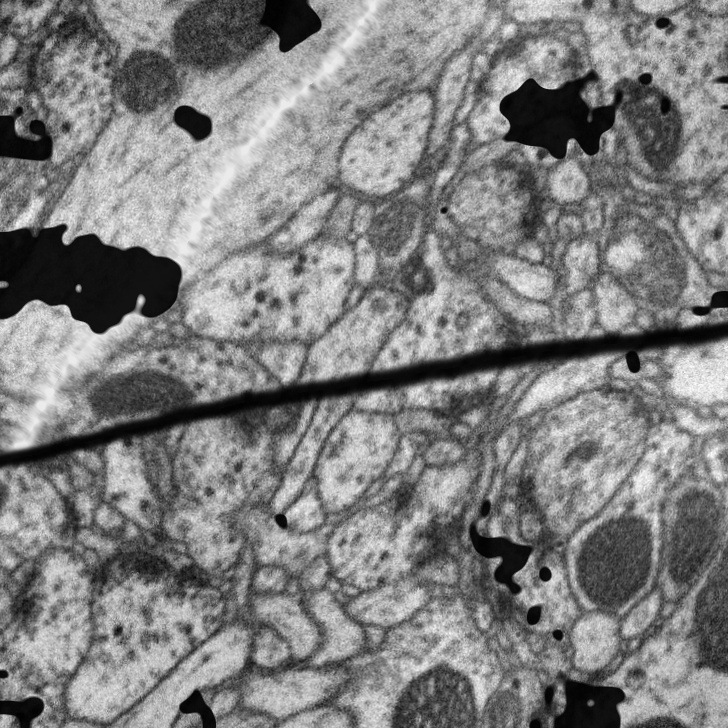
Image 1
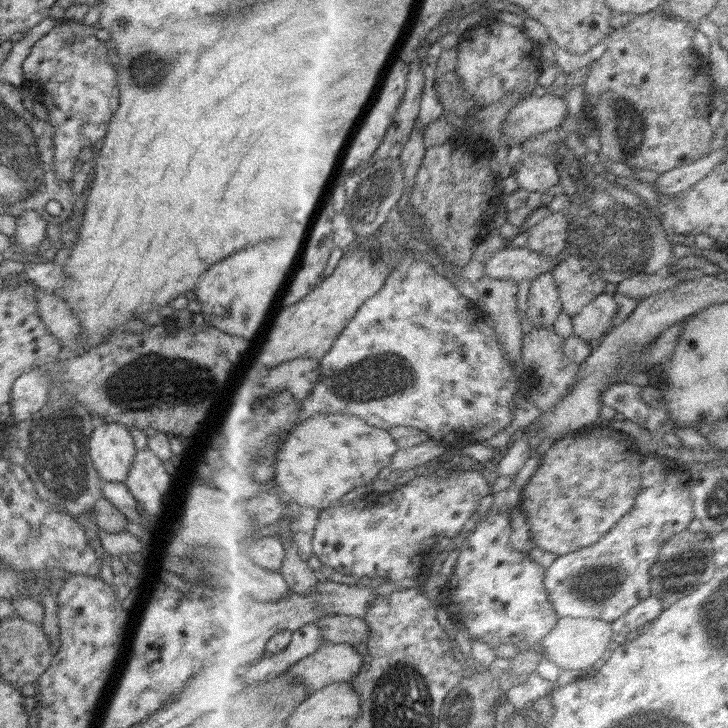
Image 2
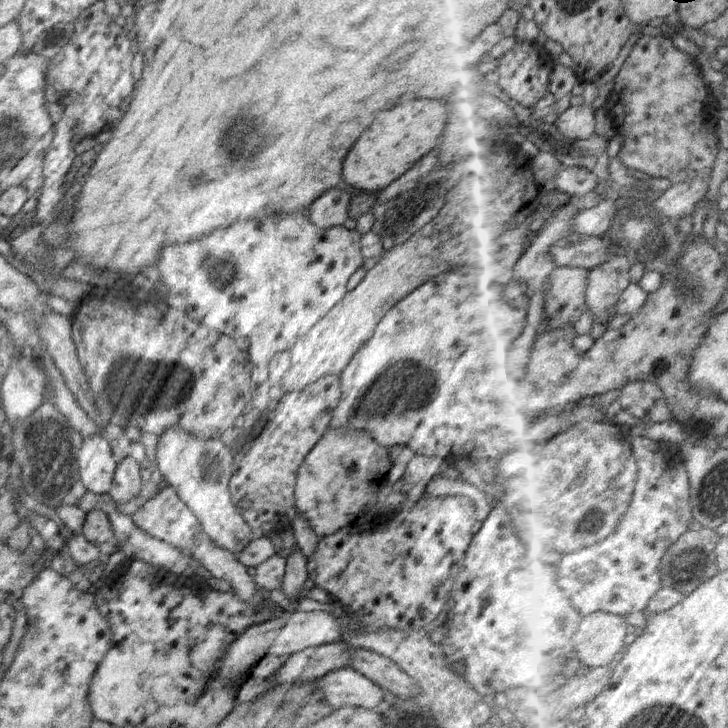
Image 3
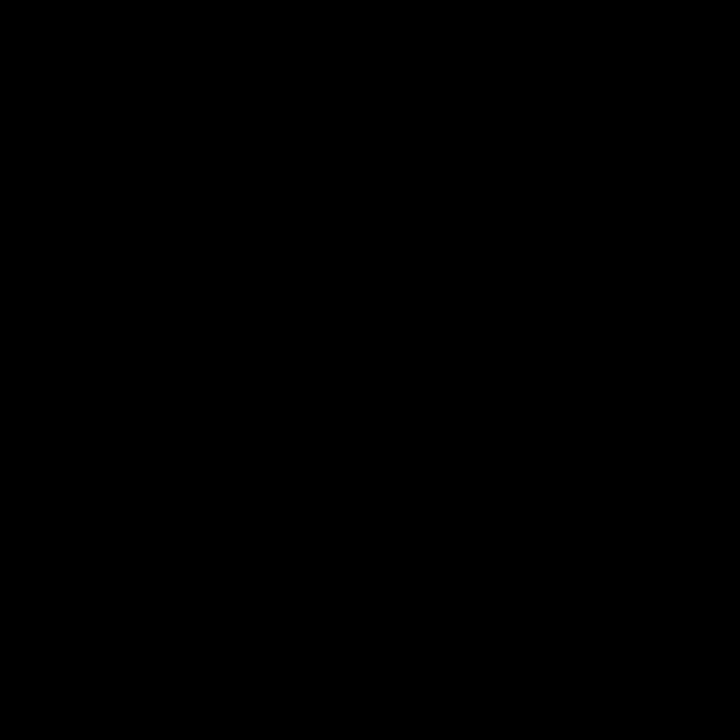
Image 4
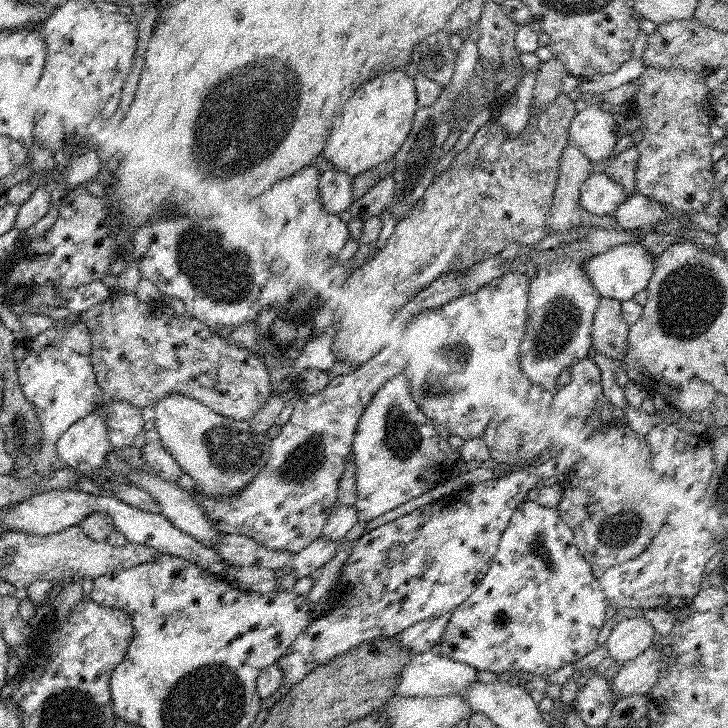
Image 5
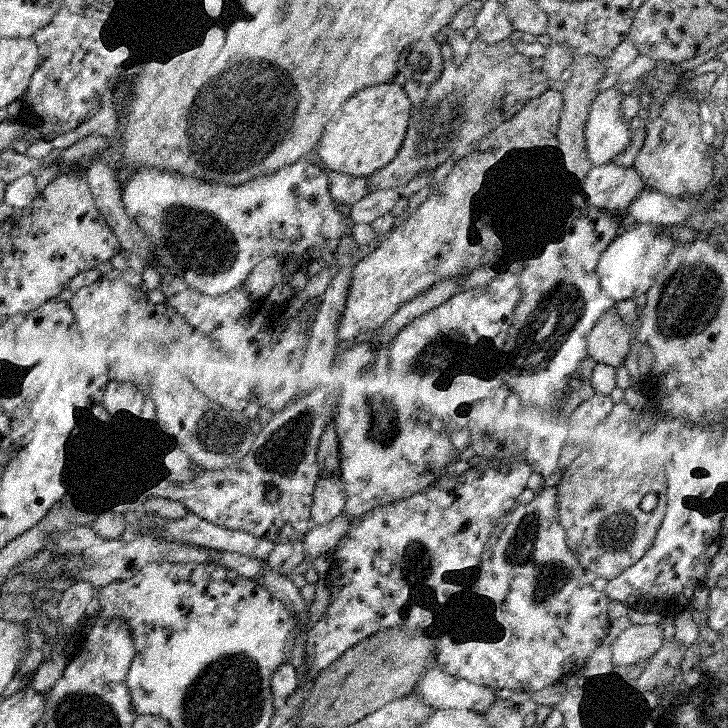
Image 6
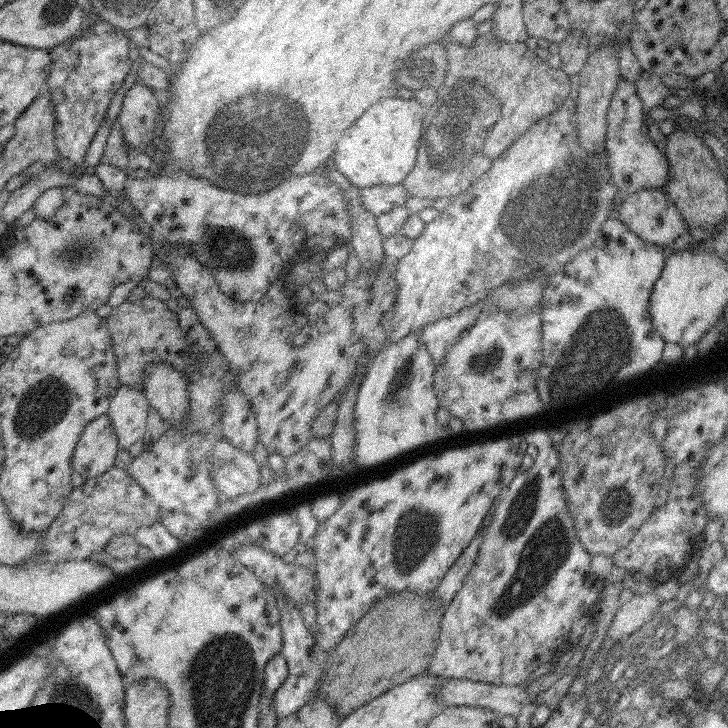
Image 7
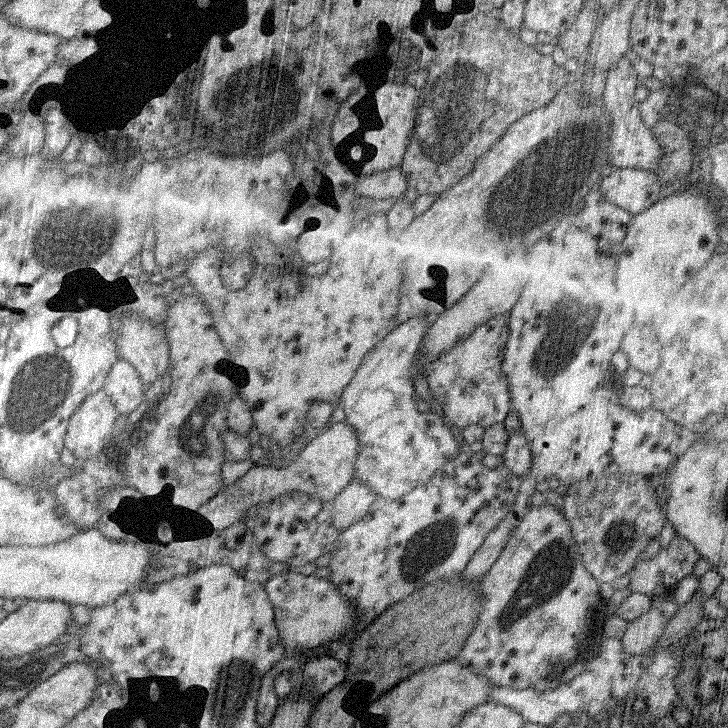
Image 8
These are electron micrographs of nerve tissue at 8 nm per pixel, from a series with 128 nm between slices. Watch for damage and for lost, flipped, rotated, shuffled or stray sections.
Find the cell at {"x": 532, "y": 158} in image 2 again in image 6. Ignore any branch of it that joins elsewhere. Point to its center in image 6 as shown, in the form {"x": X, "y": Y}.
{"x": 612, "y": 188}

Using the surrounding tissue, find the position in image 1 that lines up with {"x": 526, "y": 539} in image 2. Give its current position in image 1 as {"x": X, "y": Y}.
{"x": 540, "y": 516}

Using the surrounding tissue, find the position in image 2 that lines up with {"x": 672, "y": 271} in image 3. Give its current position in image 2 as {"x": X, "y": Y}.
{"x": 649, "y": 275}

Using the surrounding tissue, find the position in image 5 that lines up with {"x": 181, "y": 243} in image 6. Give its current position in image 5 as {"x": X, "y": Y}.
{"x": 196, "y": 259}

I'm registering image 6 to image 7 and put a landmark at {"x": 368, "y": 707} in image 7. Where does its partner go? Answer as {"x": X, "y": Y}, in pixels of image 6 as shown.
{"x": 379, "y": 709}

